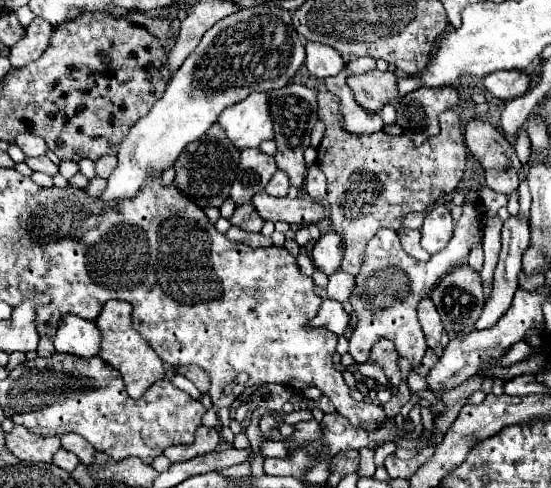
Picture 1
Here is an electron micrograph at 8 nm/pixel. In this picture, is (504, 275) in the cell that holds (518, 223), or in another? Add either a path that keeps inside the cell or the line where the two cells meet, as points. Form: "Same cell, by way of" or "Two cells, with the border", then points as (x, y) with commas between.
Same cell, by way of (508, 276)

